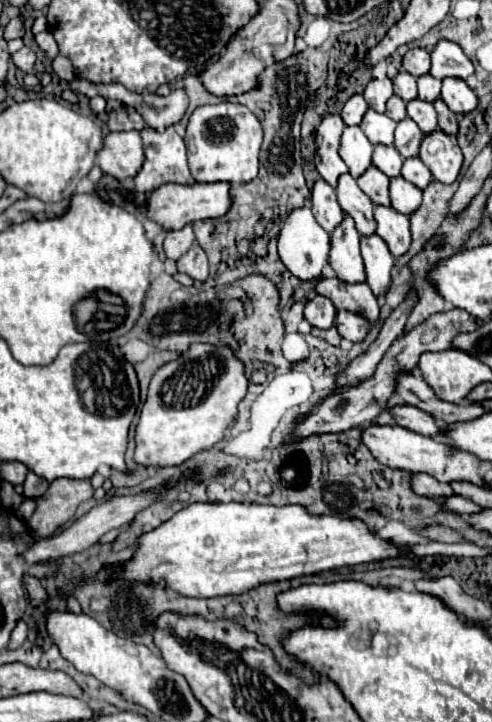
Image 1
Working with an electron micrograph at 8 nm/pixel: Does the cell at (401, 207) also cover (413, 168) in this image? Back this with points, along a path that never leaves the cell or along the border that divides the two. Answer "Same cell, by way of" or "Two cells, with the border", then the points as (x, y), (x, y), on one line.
Two cells, with the border (401, 176), (423, 192)

